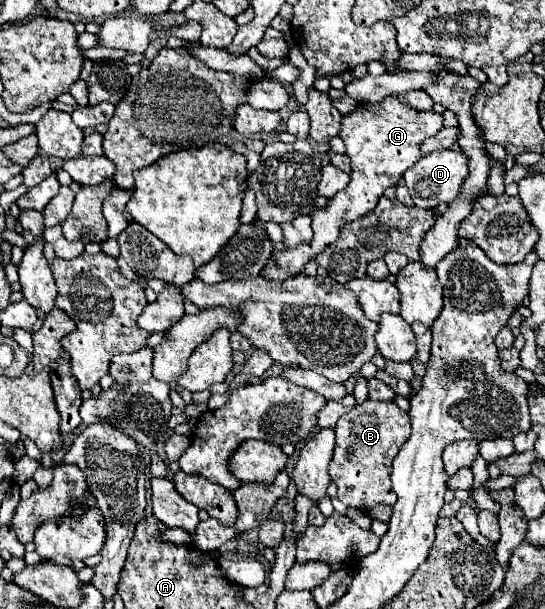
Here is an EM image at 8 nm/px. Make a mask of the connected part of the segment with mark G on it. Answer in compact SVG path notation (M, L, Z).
M390 95L380 103L362 103L356 107L356 111L344 115L340 137L346 145L346 155L352 159L352 175L348 187L334 195L326 207L316 209L312 213L312 241L298 245L296 249L276 249L268 259L266 267L262 269L262 277L272 281L286 281L294 275L300 275L304 271L304 265L316 259L318 251L322 251L338 239L340 229L346 223L370 213L376 207L382 193L388 187L394 187L398 179L404 175L404 171L420 159L418 147L422 139L436 135L440 129L442 115L434 111L416 111L404 105L396 95Z

